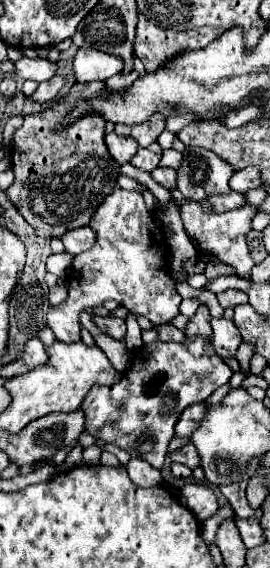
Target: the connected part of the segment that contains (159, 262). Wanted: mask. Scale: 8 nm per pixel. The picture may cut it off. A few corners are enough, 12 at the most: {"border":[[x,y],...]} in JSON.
{"border":[[115,188],[73,258],[47,326],[115,300],[155,326],[179,314],[165,230],[141,192]]}

